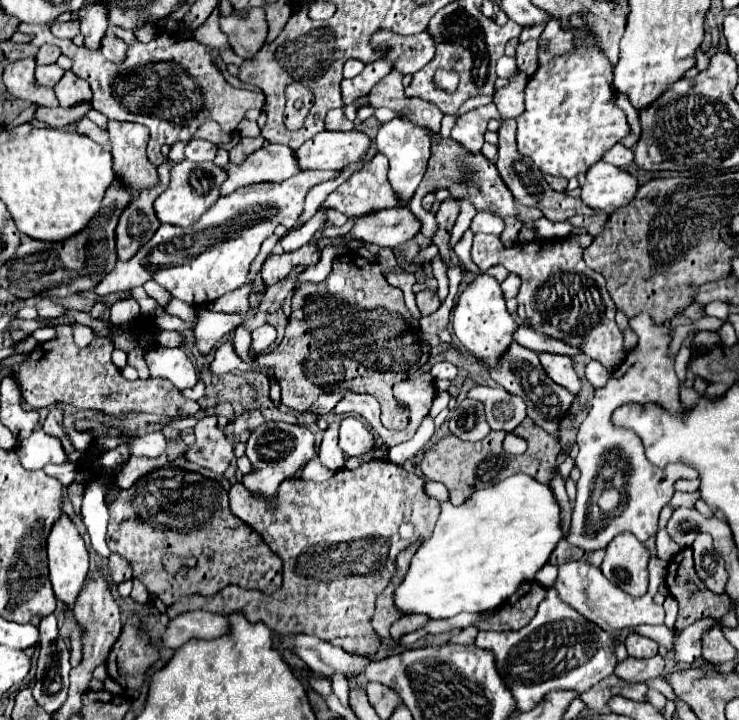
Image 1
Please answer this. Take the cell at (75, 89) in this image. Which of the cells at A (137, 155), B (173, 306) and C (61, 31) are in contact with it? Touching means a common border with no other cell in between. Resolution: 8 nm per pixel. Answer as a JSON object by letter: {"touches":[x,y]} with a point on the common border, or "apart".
{"A":"apart","B":"apart","C":"apart"}

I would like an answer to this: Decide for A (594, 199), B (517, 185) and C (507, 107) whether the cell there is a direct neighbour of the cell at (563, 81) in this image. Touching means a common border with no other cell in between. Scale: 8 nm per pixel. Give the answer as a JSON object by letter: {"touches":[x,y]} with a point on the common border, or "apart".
{"A":{"touches":[592,165]},"B":{"touches":[523,154]},"C":{"touches":[524,100]}}

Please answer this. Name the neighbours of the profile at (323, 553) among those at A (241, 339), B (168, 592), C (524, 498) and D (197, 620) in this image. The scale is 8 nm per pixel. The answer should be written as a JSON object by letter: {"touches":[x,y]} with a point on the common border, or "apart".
{"A":"apart","B":{"touches":[235,584]},"C":{"touches":[435,524]},"D":{"touches":[198,609]}}

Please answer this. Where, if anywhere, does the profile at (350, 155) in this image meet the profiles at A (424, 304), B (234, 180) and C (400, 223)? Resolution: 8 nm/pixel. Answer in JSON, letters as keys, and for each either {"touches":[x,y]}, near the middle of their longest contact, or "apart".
{"A":"apart","B":{"touches":[296,160]},"C":"apart"}

